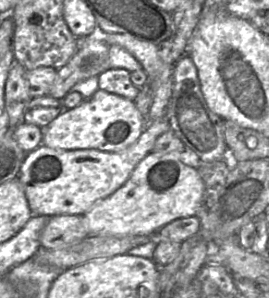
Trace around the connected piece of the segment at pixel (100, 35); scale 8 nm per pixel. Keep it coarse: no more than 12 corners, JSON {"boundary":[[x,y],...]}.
{"boundary":[[129,34],[93,37],[118,45],[134,56],[148,76],[152,104],[145,128],[167,114],[173,66],[165,65],[159,46]]}

